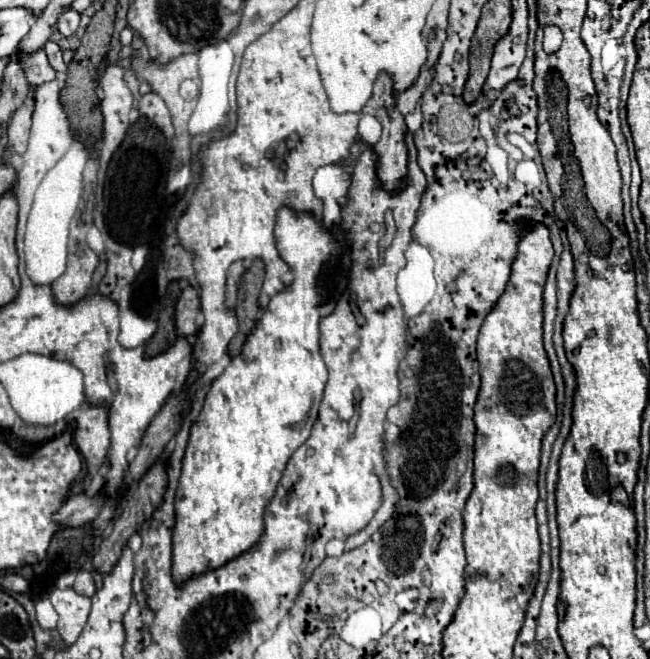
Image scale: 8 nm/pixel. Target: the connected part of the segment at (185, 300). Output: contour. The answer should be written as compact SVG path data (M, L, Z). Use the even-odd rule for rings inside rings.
M186 287L176 303L176 329L180 335L194 335L198 331L200 299L194 287Z

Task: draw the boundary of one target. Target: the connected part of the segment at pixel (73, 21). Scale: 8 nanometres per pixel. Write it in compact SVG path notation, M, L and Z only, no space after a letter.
M74 9L66 11L66 13L60 17L60 21L58 21L58 31L60 31L64 37L72 37L72 35L78 33L78 29L80 29L80 13L74 11Z

